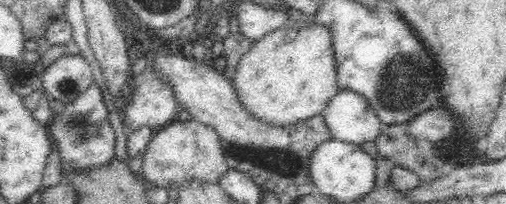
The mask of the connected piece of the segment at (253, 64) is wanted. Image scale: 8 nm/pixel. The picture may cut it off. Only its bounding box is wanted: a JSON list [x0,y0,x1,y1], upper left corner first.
[232,16,340,125]

